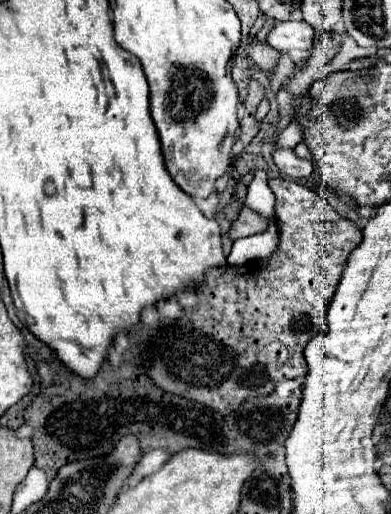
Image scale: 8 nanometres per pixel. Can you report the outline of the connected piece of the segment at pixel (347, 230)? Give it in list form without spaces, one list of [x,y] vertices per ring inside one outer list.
[[[270,179],[270,189],[276,195],[276,221],[278,221],[278,229],[280,229],[280,247],[278,251],[270,257],[270,259],[260,259],[260,261],[250,261],[242,267],[214,267],[206,271],[206,281],[198,291],[198,307],[186,309],[184,317],[178,321],[172,321],[168,327],[164,327],[162,331],[158,331],[150,341],[148,341],[148,349],[144,351],[144,359],[148,363],[148,375],[150,379],[164,391],[170,391],[174,395],[182,395],[186,399],[194,399],[206,407],[212,407],[220,413],[232,413],[238,409],[238,405],[248,399],[248,397],[256,397],[256,395],[270,395],[276,385],[284,379],[294,379],[300,375],[306,375],[308,367],[304,361],[304,347],[306,343],[314,337],[314,335],[322,335],[326,331],[326,311],[328,305],[332,303],[332,297],[336,293],[336,287],[340,283],[340,277],[344,273],[344,265],[348,263],[348,255],[352,253],[352,249],[356,249],[362,241],[362,231],[356,227],[354,221],[340,217],[314,189],[308,189],[296,181],[288,181],[288,179]]]

